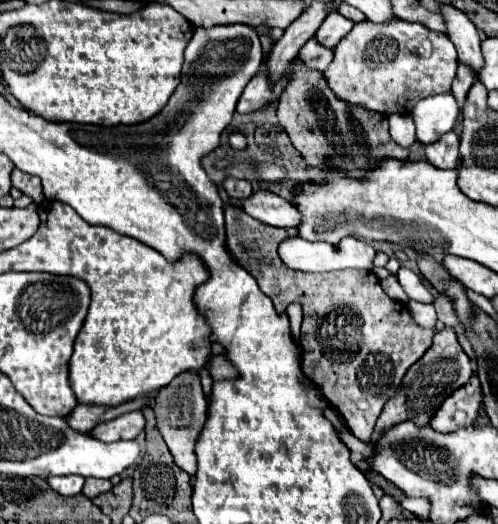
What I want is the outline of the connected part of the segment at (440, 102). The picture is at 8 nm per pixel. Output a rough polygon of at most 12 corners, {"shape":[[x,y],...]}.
{"shape":[[451,93],[425,97],[411,111],[421,145],[439,141],[459,115]]}

